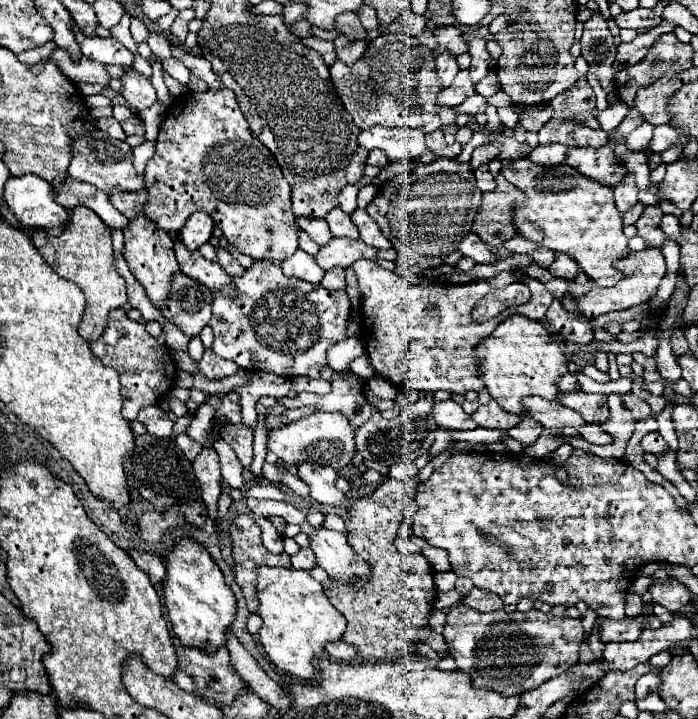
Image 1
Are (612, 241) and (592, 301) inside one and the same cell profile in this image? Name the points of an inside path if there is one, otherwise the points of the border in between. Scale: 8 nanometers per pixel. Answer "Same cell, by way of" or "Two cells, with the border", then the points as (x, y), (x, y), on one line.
Two cells, with the border (596, 286), (612, 288), (623, 279), (623, 275), (615, 268), (615, 264), (625, 256), (629, 256), (629, 251)

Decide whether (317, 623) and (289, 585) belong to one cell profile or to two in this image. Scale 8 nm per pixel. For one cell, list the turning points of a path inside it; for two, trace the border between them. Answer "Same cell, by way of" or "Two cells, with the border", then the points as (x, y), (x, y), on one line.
Same cell, by way of (298, 602)

